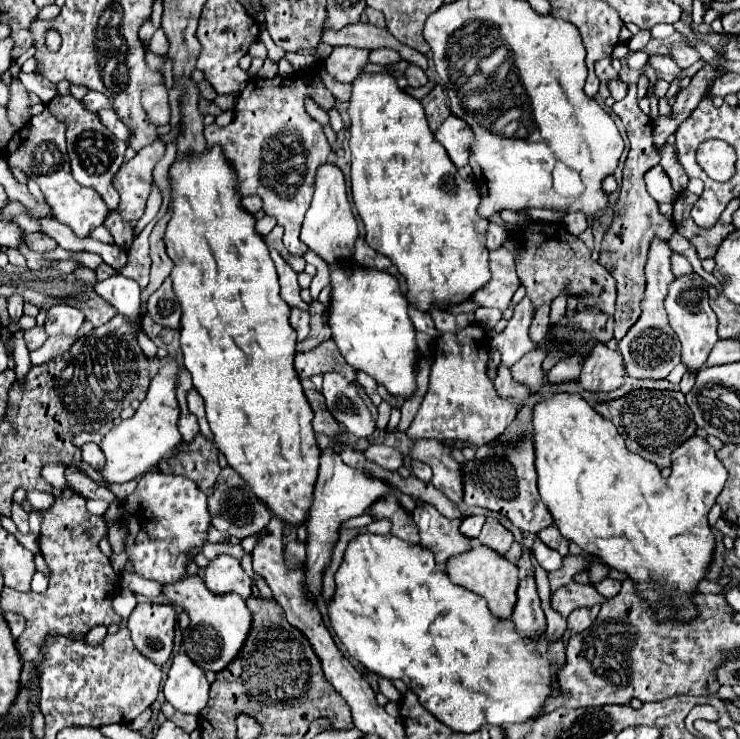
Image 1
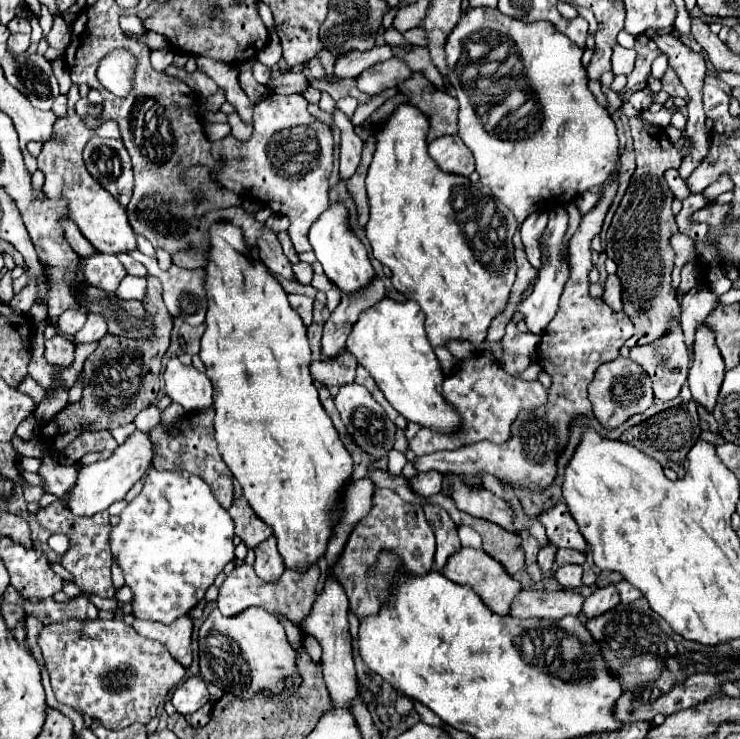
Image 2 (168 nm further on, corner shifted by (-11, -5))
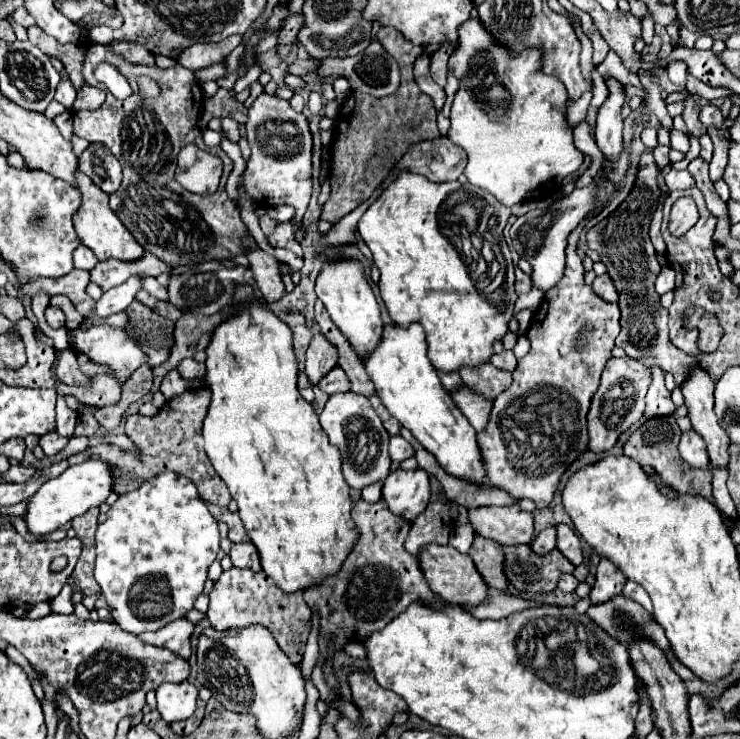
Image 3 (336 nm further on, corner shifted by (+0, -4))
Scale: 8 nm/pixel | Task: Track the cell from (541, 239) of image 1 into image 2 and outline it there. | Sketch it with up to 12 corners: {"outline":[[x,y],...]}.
{"outline":[[607,276],[603,300],[613,310],[621,310],[621,282]]}

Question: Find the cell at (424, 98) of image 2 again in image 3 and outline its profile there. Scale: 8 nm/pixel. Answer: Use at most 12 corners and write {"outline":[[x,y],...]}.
{"outline":[[392,27],[400,67],[382,99],[350,93],[330,151],[330,223],[368,201],[412,143],[440,137],[416,87],[424,49]]}

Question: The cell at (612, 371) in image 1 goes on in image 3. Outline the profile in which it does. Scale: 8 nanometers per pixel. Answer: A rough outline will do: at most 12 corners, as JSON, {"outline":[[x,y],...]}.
{"outline":[[608,359],[588,411],[588,447],[610,449],[644,415],[648,367]]}

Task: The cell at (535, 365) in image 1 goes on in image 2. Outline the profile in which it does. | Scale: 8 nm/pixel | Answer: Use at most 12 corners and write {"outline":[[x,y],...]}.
{"outline":[[483,354],[463,360],[443,396],[463,434],[421,428],[415,456],[479,440],[507,442],[547,390]]}

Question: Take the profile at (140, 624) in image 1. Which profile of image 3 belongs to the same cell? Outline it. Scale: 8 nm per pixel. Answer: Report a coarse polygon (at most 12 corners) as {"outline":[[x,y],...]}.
{"outline":[[176,619],[138,639],[164,647],[182,659],[190,657],[194,623]]}

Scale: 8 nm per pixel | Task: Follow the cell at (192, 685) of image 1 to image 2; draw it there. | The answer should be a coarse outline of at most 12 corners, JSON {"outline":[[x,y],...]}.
{"outline":[[195,676],[175,688],[171,698],[183,716],[209,702],[207,684]]}

